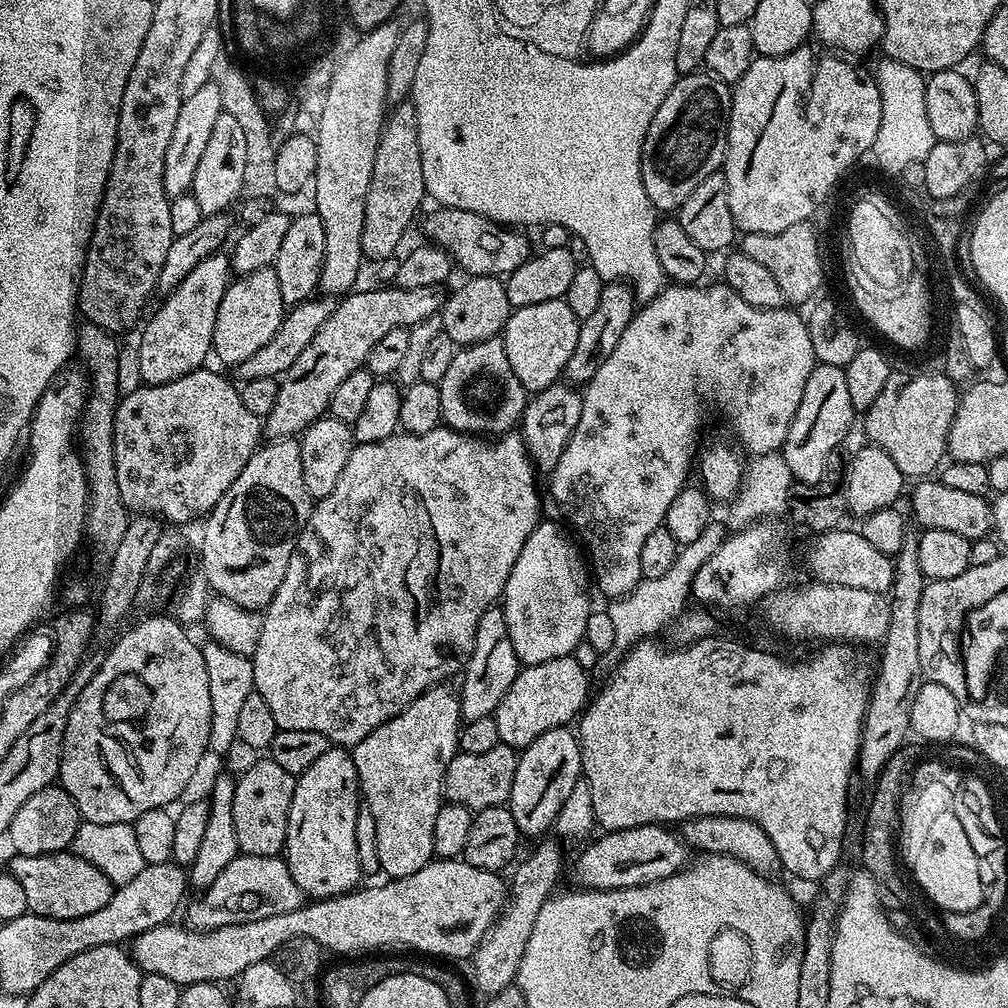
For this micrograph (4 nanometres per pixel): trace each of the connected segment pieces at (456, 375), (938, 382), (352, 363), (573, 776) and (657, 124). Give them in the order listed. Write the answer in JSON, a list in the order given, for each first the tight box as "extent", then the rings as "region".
[{"extent":[439,338,530,434],"region":[[[500,338],[457,350],[439,385],[443,423],[465,434],[511,433],[515,429],[512,427],[523,421],[524,407],[530,399],[514,370],[510,370],[510,358],[506,358],[506,346]]]},{"extent":[863,370,958,478],"region":[[[896,370],[886,382],[882,394],[878,394],[874,406],[863,413],[864,432],[872,439],[869,441],[894,458],[894,466],[902,470],[905,478],[928,478],[941,467],[958,403],[956,390],[957,385],[943,371],[911,376],[908,372]]]},{"extent":[262,284,446,438],"region":[[[438,284],[418,286],[417,288],[376,286],[373,292],[360,291],[353,291],[333,307],[330,318],[326,318],[326,322],[322,322],[322,327],[318,329],[318,334],[314,334],[310,346],[306,346],[306,350],[302,350],[298,362],[294,362],[294,366],[290,366],[290,370],[285,372],[279,381],[280,389],[278,390],[278,398],[274,398],[274,410],[270,410],[270,414],[262,424],[263,431],[269,437],[292,438],[303,433],[304,429],[309,428],[315,420],[319,420],[321,416],[328,412],[330,398],[334,394],[334,390],[338,390],[341,382],[349,374],[354,374],[354,370],[367,365],[370,350],[374,350],[374,345],[388,331],[398,330],[399,328],[410,329],[431,321],[428,319],[431,316],[433,319],[439,313],[440,309],[444,307],[446,299],[445,289]]]},{"extent":[506,727,582,837],"region":[[[571,727],[546,730],[542,738],[534,738],[516,757],[514,786],[508,795],[506,807],[511,810],[521,837],[540,836],[555,825],[570,790],[582,778],[580,741]]]},{"extent":[640,70,732,209],"region":[[[704,70],[681,75],[666,94],[658,114],[646,130],[640,159],[640,177],[652,207],[679,209],[686,198],[710,174],[721,171],[728,149],[728,115],[732,109],[732,88]]]}]

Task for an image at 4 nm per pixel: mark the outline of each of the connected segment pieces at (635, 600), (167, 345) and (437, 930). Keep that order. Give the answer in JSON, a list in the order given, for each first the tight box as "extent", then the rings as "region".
[{"extent":[592,520,728,678],"region":[[[718,520],[708,522],[706,529],[702,530],[701,537],[696,538],[681,547],[676,555],[673,566],[670,566],[669,572],[662,574],[661,578],[641,579],[635,590],[625,596],[613,599],[607,605],[607,612],[614,623],[614,644],[604,652],[600,653],[598,662],[592,669],[593,675],[604,678],[616,672],[616,668],[624,660],[626,654],[637,642],[644,639],[655,637],[656,633],[675,623],[677,617],[681,615],[687,607],[691,595],[692,582],[698,570],[706,564],[707,559],[711,557],[722,546],[728,537],[727,525]]]},{"extent":[138,251,234,384],"region":[[[223,251],[206,257],[177,288],[171,289],[164,305],[153,314],[138,341],[138,362],[142,365],[144,384],[174,382],[201,367],[212,352],[214,322],[222,294],[226,294],[234,279],[232,261]]]},{"extent":[130,858,509,984],"region":[[[433,858],[428,861],[418,874],[410,874],[389,879],[388,884],[380,884],[377,888],[357,887],[342,896],[331,896],[329,900],[312,900],[286,914],[274,914],[270,918],[258,918],[254,922],[222,926],[213,932],[197,932],[187,926],[179,928],[176,922],[159,924],[154,930],[146,930],[133,936],[130,941],[130,955],[141,973],[163,974],[175,984],[211,984],[225,982],[242,975],[248,966],[275,957],[276,951],[290,938],[314,938],[325,953],[356,952],[352,954],[372,954],[375,948],[396,948],[405,944],[408,948],[417,948],[417,953],[427,954],[432,958],[449,956],[452,960],[471,957],[476,947],[482,942],[494,921],[504,911],[509,889],[500,881],[501,877],[494,872],[487,872],[478,866],[470,866],[467,860],[457,858],[442,860]]]}]

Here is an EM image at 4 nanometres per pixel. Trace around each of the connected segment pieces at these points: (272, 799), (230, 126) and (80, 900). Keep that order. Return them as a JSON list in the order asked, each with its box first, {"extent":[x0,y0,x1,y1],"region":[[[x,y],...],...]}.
[{"extent":[234,758,296,857],"region":[[[271,758],[256,760],[236,780],[234,790],[234,834],[241,853],[246,856],[279,857],[284,850],[290,802],[294,798],[296,777],[291,776]]]},{"extent":[190,112,247,217],"region":[[[221,112],[218,122],[214,122],[214,131],[210,134],[206,151],[198,161],[190,193],[194,202],[198,202],[198,210],[202,210],[204,217],[227,213],[229,211],[227,208],[241,199],[243,178],[247,169],[246,154],[247,140],[241,123],[233,115]]]},{"extent":[6,850,114,920],"region":[[[65,850],[45,856],[13,855],[11,859],[6,868],[22,885],[29,913],[49,916],[55,920],[69,920],[82,918],[82,914],[94,914],[94,910],[110,902],[114,885],[106,878],[106,874],[102,874],[98,866],[86,862],[71,851]]]}]

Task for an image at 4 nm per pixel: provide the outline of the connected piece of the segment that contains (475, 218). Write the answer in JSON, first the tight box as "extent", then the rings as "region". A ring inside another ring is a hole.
{"extent":[424,208,534,278],"region":[[[457,208],[435,209],[428,216],[424,228],[433,245],[439,246],[452,257],[457,265],[460,264],[468,271],[469,277],[473,276],[499,276],[507,278],[522,262],[533,255],[534,248],[528,245],[528,240],[523,236],[523,231],[513,230],[508,226],[501,226],[495,220],[486,218],[482,214],[474,214],[470,210]]]}

